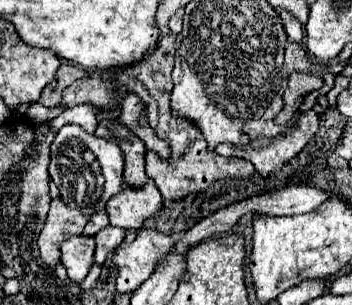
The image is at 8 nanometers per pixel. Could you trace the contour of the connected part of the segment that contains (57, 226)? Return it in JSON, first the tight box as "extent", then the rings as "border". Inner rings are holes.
{"extent":[38,198,86,270],"border":[[[60,198],[52,200],[46,226],[38,238],[38,250],[44,264],[54,270],[60,262],[60,244],[72,236],[80,236],[84,226],[86,218],[82,212],[68,208]]]}

